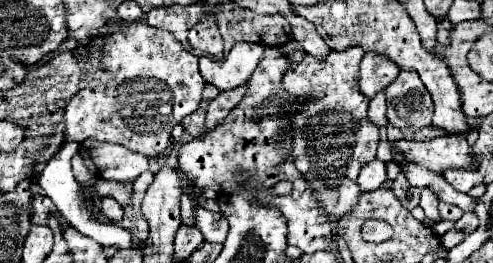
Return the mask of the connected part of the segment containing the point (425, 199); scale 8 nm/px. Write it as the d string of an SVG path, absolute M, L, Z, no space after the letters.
M421 189L421 203L419 203L419 205L423 207L425 217L431 219L431 221L441 221L441 215L439 215L439 211L437 211L437 203L439 203L439 199L435 199L435 197L431 195L431 191Z

